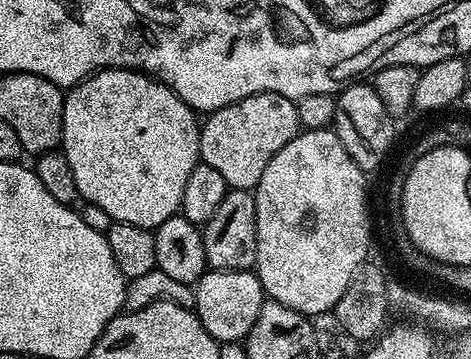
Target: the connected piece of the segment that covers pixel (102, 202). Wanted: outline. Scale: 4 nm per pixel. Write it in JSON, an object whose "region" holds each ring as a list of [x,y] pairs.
{"region":[[[102,69],[93,73],[91,77],[85,77],[77,85],[71,86],[64,98],[62,152],[69,161],[79,196],[87,204],[106,211],[106,215],[112,217],[113,222],[130,223],[134,227],[142,227],[143,229],[154,231],[159,225],[166,223],[166,219],[177,216],[180,213],[182,191],[186,191],[186,179],[190,179],[190,171],[194,171],[194,167],[200,161],[200,125],[198,117],[197,121],[196,117],[197,114],[194,110],[173,89],[163,85],[155,77],[135,69]]]}

